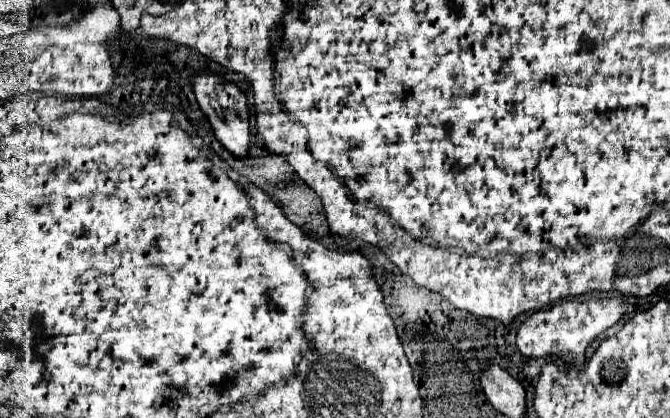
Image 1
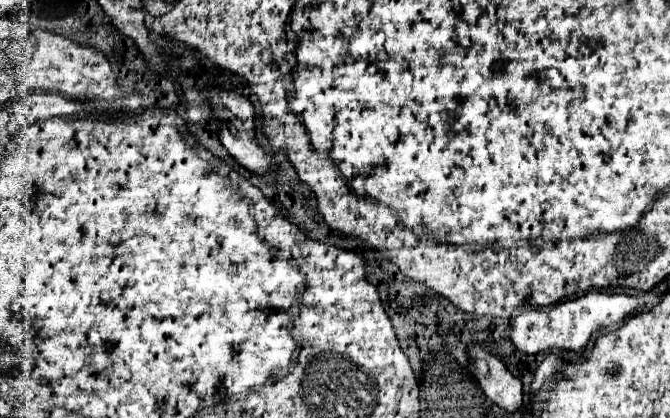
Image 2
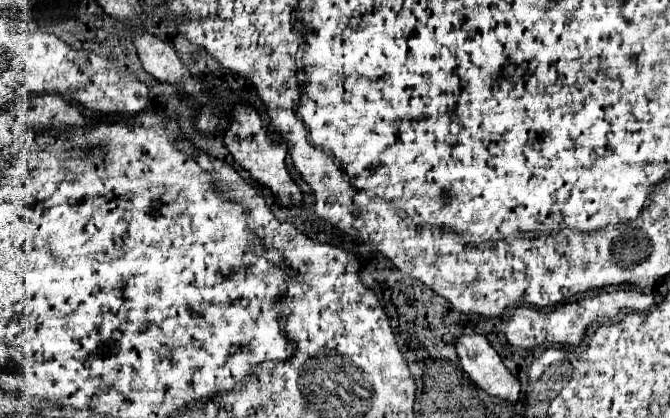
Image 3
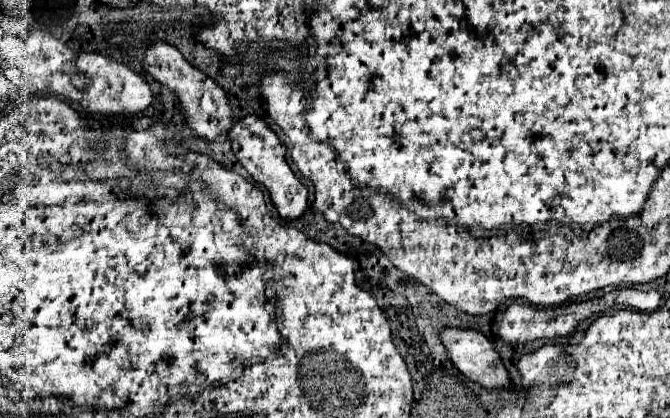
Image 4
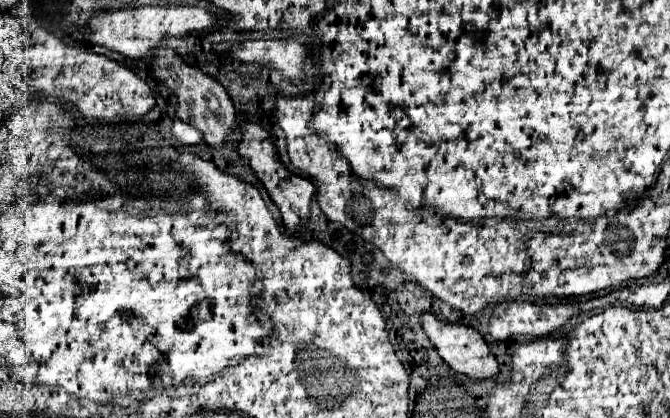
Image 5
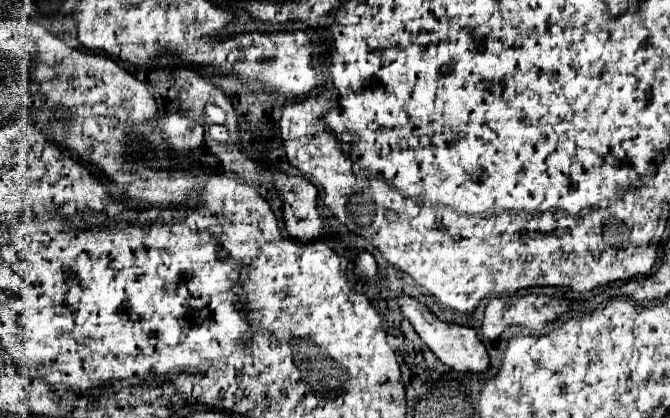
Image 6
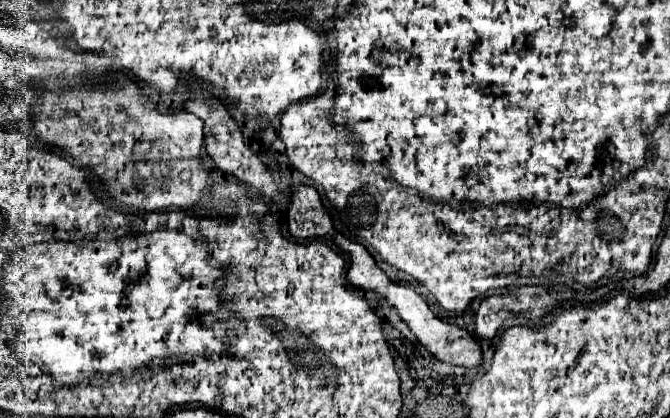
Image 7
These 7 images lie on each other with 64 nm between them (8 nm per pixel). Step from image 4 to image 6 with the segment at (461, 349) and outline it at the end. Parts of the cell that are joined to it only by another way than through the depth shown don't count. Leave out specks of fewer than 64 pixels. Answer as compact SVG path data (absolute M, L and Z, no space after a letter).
M398 294L398 302L400 302L400 310L402 314L410 320L410 324L414 326L416 334L422 338L422 342L450 368L458 370L458 372L484 372L488 368L488 354L484 344L480 342L476 330L468 328L468 326L458 326L458 324L446 324L442 320L438 320L426 304L418 302L414 296L408 294Z

